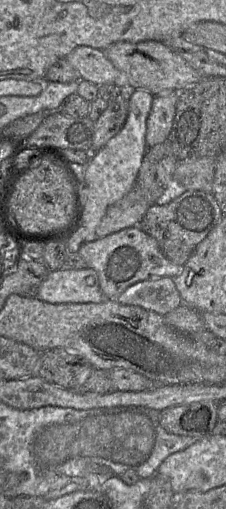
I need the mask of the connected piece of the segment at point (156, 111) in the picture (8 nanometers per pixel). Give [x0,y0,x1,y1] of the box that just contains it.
[146,92,179,148]

